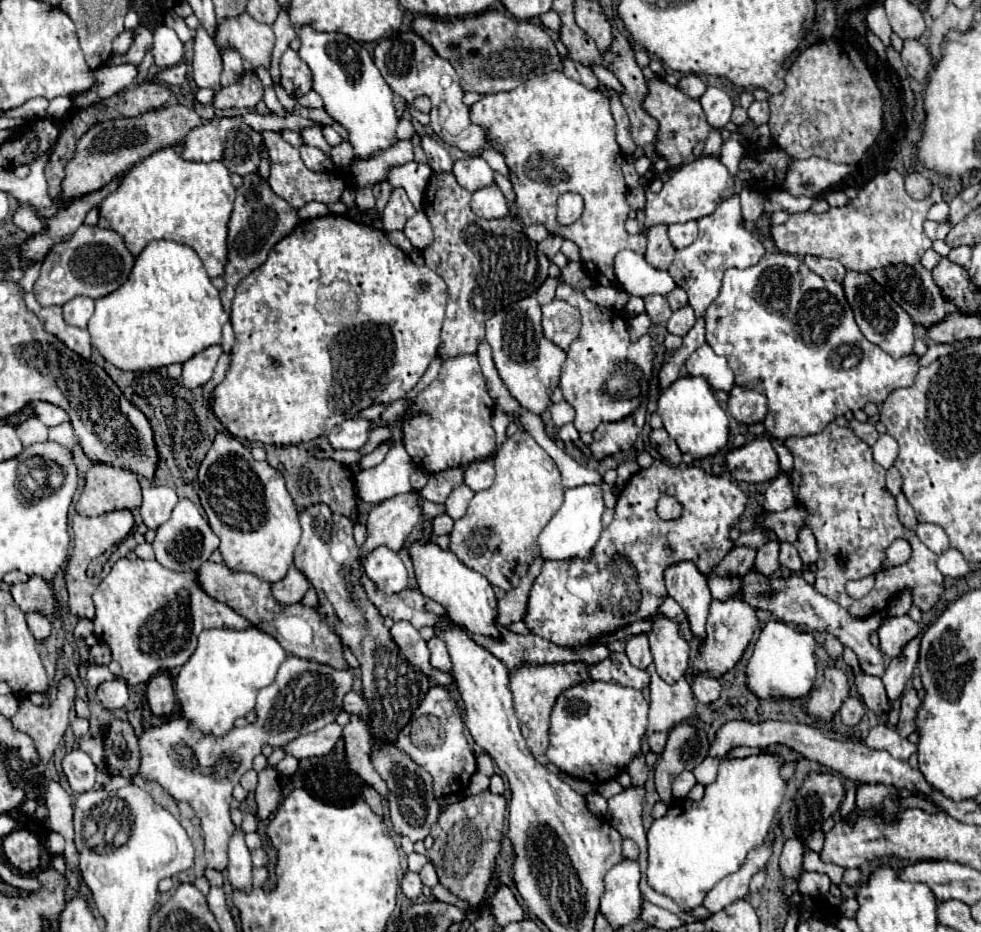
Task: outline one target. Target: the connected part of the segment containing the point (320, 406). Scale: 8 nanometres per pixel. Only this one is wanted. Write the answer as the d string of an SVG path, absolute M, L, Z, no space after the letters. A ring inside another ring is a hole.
M323 215L315 217L309 221L301 221L301 225L295 227L293 233L283 237L269 253L267 261L247 275L237 287L235 287L235 299L231 307L231 325L235 331L235 345L231 351L231 367L227 371L227 377L223 383L219 383L213 393L211 393L211 411L219 419L219 423L235 437L247 439L251 443L261 443L261 445L299 445L299 443L309 443L317 439L319 435L327 435L335 425L353 419L359 411L369 407L371 403L391 403L397 399L403 399L425 375L429 363L437 357L439 349L439 337L441 337L441 327L445 319L445 305L447 305L447 287L445 281L433 271L427 269L425 265L419 267L415 265L409 255L405 255L399 247L395 247L387 235L373 227L373 225L361 225L349 217L343 215ZM427 281L429 289L421 291L419 283ZM347 335L349 343L341 343L339 339L345 339Z

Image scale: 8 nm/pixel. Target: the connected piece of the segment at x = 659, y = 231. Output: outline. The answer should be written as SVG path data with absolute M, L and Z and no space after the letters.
M653 225L647 231L645 259L657 269L667 269L671 265L673 257L675 257L675 247L669 241L667 225Z

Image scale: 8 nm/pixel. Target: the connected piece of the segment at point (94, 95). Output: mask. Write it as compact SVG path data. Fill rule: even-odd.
M101 65L93 71L93 87L73 99L73 109L87 109L87 105L95 105L95 101L103 101L121 89L131 87L135 79L137 69L133 65Z

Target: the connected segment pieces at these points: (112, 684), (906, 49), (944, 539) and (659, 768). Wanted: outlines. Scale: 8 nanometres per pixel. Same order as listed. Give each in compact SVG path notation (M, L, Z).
M111 679L111 681L105 681L97 687L97 697L101 701L101 705L107 709L107 711L115 711L115 709L121 709L129 703L129 691L127 691L127 685L125 681L121 679Z
M917 39L903 41L901 59L903 59L903 65L911 77L915 77L919 81L923 81L927 77L929 67L931 67L931 59L929 59L927 47L921 41L917 41Z
M919 523L917 537L937 555L941 555L941 553L945 553L949 549L949 537L947 537L947 533L943 533L943 529L939 525Z
M683 723L669 733L665 751L659 755L659 761L655 765L655 787L665 805L673 805L675 801L675 797L671 797L671 781L675 781L675 777L683 771L693 771L707 757L707 753L709 753L709 743L703 729L693 729L691 725Z

